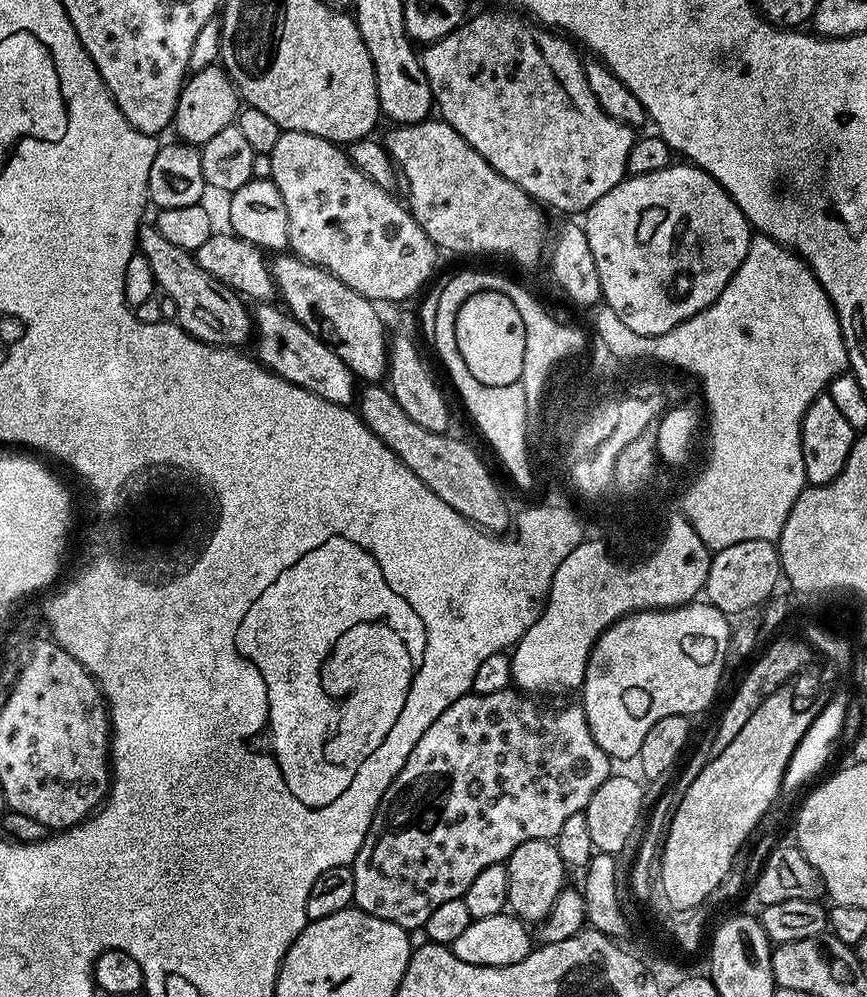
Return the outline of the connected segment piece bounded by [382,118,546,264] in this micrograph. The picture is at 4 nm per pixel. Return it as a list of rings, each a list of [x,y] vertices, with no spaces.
[[[429,118],[418,122],[417,124],[402,124],[399,126],[389,127],[388,137],[383,137],[382,143],[385,148],[392,154],[392,161],[396,163],[399,175],[408,183],[408,200],[407,207],[410,209],[413,218],[418,222],[418,226],[422,226],[422,230],[436,245],[437,249],[448,252],[469,252],[472,256],[509,256],[512,260],[517,260],[520,264],[532,264],[540,256],[540,251],[545,251],[546,236],[544,240],[544,212],[536,200],[525,194],[521,188],[514,186],[514,182],[510,182],[506,178],[502,178],[502,174],[498,174],[498,170],[494,170],[486,162],[486,158],[482,158],[482,154],[478,154],[478,150],[474,150],[474,146],[470,146],[470,142],[466,142],[466,138],[462,138],[462,134],[458,134],[458,130],[454,130],[446,121],[439,118]]]

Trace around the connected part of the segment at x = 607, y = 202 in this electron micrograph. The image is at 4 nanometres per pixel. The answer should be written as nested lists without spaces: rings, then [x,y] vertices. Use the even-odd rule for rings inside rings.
[[[673,162],[654,174],[628,176],[618,186],[610,188],[606,194],[602,194],[602,198],[598,198],[598,202],[594,202],[594,206],[590,206],[588,211],[583,213],[582,227],[586,234],[586,242],[590,242],[590,254],[594,254],[594,266],[598,266],[598,282],[602,282],[600,294],[603,303],[608,304],[610,310],[614,310],[614,314],[618,314],[618,318],[622,318],[622,322],[626,322],[626,326],[630,326],[630,330],[634,330],[634,334],[643,336],[666,334],[666,330],[674,330],[674,326],[678,326],[686,318],[706,310],[706,306],[713,304],[718,298],[718,294],[722,294],[722,290],[726,290],[726,282],[730,282],[730,278],[738,270],[738,266],[742,266],[754,235],[748,219],[744,217],[743,210],[732,201],[727,190],[712,175],[691,162]]]

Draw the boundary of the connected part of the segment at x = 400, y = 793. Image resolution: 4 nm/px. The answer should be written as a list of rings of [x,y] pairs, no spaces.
[[[506,687],[502,691],[494,694],[469,694],[458,698],[418,738],[418,746],[410,750],[410,758],[402,766],[402,770],[390,782],[374,818],[370,822],[370,830],[358,850],[355,860],[350,867],[354,874],[354,904],[361,908],[366,914],[374,914],[374,918],[382,918],[386,922],[394,922],[398,926],[409,930],[423,929],[426,918],[438,910],[438,906],[443,906],[445,902],[454,902],[463,900],[466,890],[470,890],[470,882],[486,870],[486,866],[495,864],[504,864],[522,842],[531,840],[552,840],[558,830],[574,814],[583,812],[584,807],[594,798],[594,790],[606,782],[606,778],[613,775],[613,761],[604,753],[602,746],[594,742],[594,734],[586,722],[586,714],[583,707],[576,708],[548,708],[544,709],[542,705],[535,704],[535,699],[529,698],[525,693],[519,690],[513,690]]]

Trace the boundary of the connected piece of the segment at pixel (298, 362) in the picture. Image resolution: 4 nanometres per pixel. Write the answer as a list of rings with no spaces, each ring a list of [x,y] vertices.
[[[260,302],[254,308],[254,356],[268,371],[282,377],[286,382],[322,398],[345,406],[351,405],[358,396],[358,381],[353,376],[350,366],[326,346],[319,336],[310,334],[283,307],[272,302]]]

